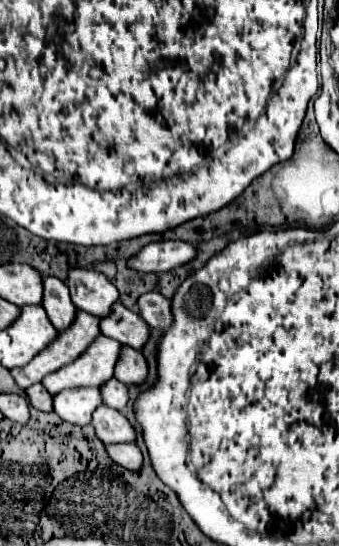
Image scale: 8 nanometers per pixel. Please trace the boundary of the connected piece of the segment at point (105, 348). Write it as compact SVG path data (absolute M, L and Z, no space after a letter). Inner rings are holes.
M101 335L97 341L89 343L77 361L63 365L57 369L57 373L49 373L49 377L45 377L41 383L51 395L69 387L99 387L113 375L113 365L119 357L119 349L121 345L115 339Z

